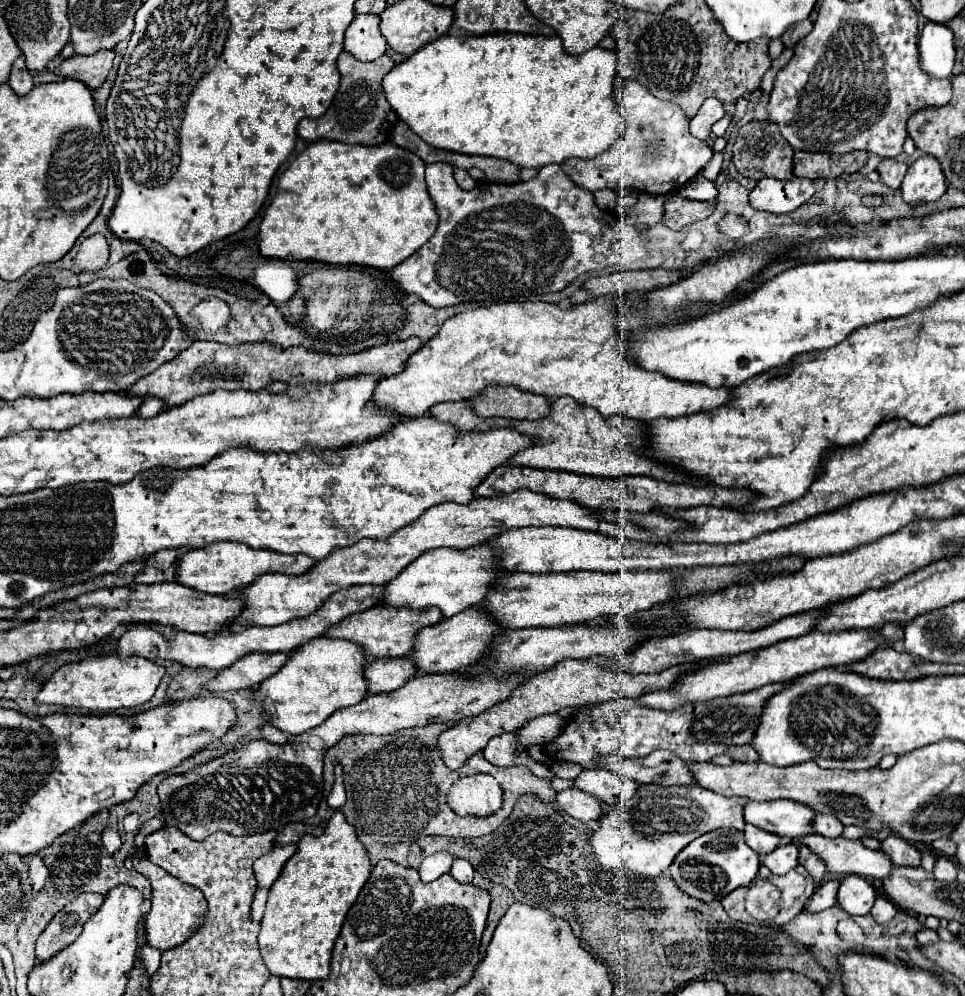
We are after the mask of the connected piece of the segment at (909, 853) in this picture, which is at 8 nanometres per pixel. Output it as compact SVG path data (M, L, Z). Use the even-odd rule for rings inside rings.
M890 834L890 836L882 842L882 850L894 860L896 866L916 868L916 866L920 866L920 862L922 862L920 850L916 850L910 842L902 840L902 838L896 836L896 834Z

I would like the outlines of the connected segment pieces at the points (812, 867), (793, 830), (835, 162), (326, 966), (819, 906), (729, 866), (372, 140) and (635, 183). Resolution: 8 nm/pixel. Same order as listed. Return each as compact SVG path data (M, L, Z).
M800 846L800 864L810 872L810 876L814 876L814 880L822 882L826 876L826 866L824 860L820 860L820 856L816 856L808 846Z
M750 800L744 808L744 818L748 824L796 842L808 834L814 834L812 824L816 812L794 800L772 800L766 804Z
M796 152L794 176L798 178L840 178L858 172L866 162L866 152L826 154L826 152Z
M336 812L322 836L304 836L294 856L270 888L262 930L258 934L260 954L268 970L278 978L324 980L330 974L334 940L346 912L370 876L372 864L366 848L342 812Z
M826 880L826 882L822 882L822 886L812 894L812 898L810 898L806 910L820 912L820 910L826 910L826 908L834 906L834 904L836 904L838 886L840 886L838 880Z
M714 830L690 842L688 848L684 848L678 854L674 864L670 866L670 874L674 882L680 886L680 890L698 900L712 902L722 900L740 886L748 886L756 878L758 868L760 868L760 856L744 842L742 832Z
M342 52L338 56L338 72L342 76L340 90L334 96L332 106L326 110L324 116L304 118L298 122L298 136L314 142L314 140L336 140L346 144L362 144L362 146L378 146L390 134L392 126L396 124L396 114L386 102L382 92L380 80L394 68L394 62L384 54L374 62L360 62L350 52Z
M616 78L614 98L624 122L622 136L594 158L570 158L562 164L566 174L590 192L600 188L636 188L648 194L668 194L692 180L712 158L712 148L690 134L688 118L676 104L652 96L636 80Z

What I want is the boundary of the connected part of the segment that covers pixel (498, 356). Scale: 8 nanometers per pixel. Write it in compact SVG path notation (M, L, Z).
M596 298L586 304L574 304L566 310L556 304L541 301L506 300L486 308L466 310L444 322L440 334L428 340L406 364L402 374L384 378L374 392L376 404L388 406L406 418L424 416L434 404L446 400L466 400L482 394L490 386L514 386L522 392L540 394L546 398L570 396L582 406L596 408L602 416L626 416L634 420L656 420L656 418L678 418L694 412L712 410L730 398L728 388L714 390L706 386L686 384L670 380L658 372L646 372L636 364L626 364L620 358L618 340L620 316L616 314L614 298Z

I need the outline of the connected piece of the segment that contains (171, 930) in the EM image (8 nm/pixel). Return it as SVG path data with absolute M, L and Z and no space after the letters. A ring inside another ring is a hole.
M146 856L134 858L134 870L140 872L152 884L152 910L146 916L146 944L158 950L170 950L184 944L202 924L206 916L206 900L198 892L198 888L190 888L182 880L176 880L156 864L152 864Z

